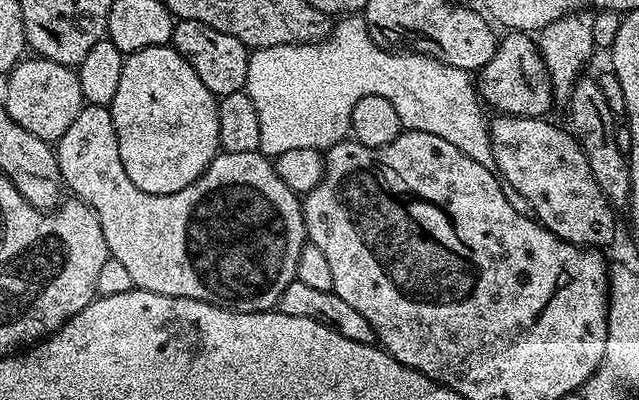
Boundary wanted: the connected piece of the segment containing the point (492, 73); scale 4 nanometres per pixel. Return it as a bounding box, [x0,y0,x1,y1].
[480,30,555,117]

